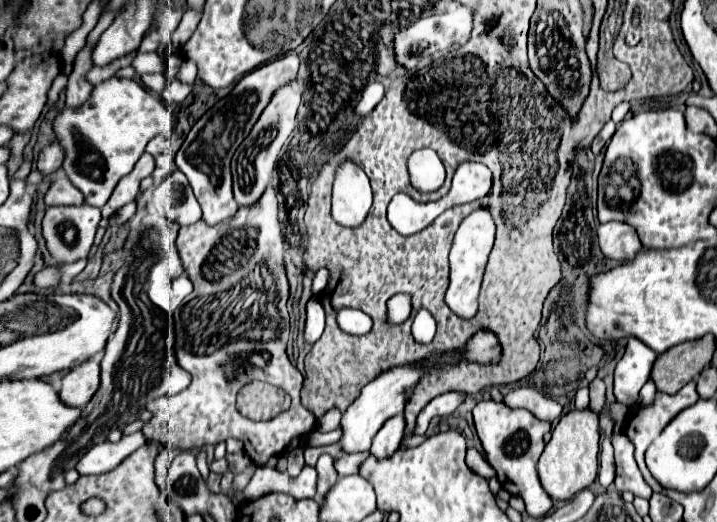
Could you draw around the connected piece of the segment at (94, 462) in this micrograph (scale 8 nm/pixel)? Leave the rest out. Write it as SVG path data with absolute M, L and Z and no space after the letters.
M135 432L131 436L123 436L117 444L113 444L113 442L97 444L85 454L85 458L81 458L77 462L75 468L80 475L97 475L109 472L143 444L145 444L145 436L141 432Z

